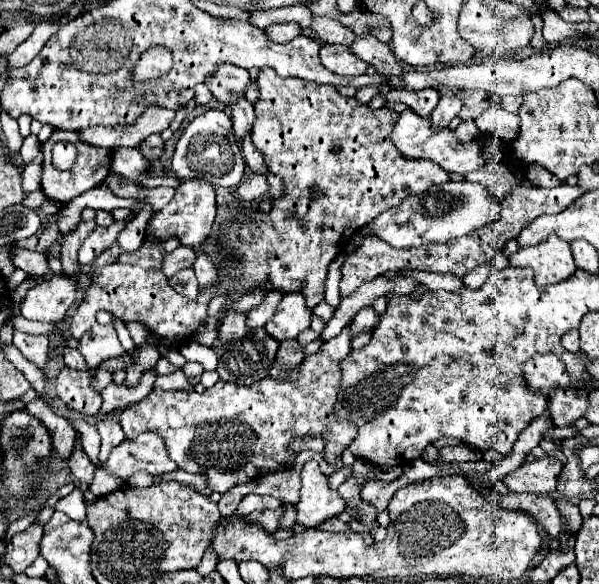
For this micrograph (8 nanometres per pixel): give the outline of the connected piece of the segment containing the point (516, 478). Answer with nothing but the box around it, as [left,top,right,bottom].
[505,456,563,494]

